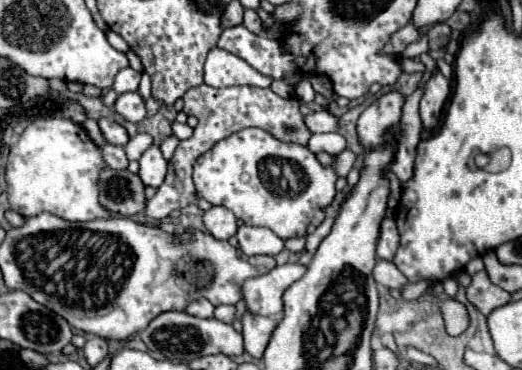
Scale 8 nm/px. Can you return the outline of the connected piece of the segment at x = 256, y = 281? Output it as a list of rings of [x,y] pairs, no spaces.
[[[287,263],[281,267],[275,267],[273,271],[247,279],[241,285],[243,301],[247,305],[247,311],[253,315],[265,315],[265,317],[277,317],[283,309],[281,295],[283,291],[293,285],[297,279],[303,277],[305,267],[299,263]]]

